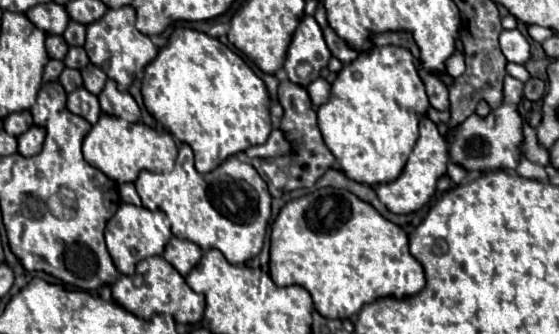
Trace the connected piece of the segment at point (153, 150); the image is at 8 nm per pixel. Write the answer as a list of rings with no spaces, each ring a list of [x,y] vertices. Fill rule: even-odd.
[[[100,115],[98,123],[92,125],[90,135],[86,135],[84,145],[84,159],[100,169],[108,179],[116,183],[134,183],[138,179],[140,171],[152,171],[152,173],[162,173],[166,171],[174,159],[176,159],[176,145],[174,139],[168,131],[160,129],[160,135],[156,129],[146,127],[142,123],[128,125],[122,123],[122,119],[114,119],[110,115]]]

